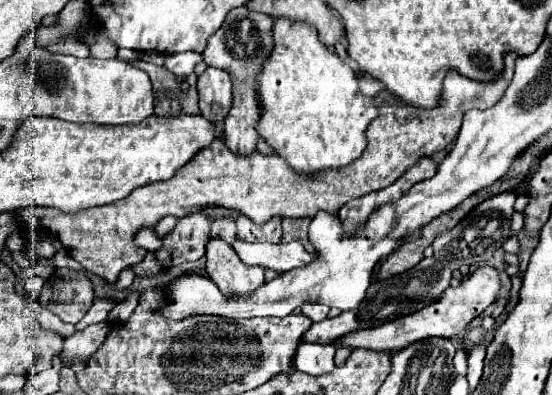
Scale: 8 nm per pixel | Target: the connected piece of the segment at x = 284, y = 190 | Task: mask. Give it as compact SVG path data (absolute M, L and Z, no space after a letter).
M517 52L505 54L505 68L495 82L475 82L471 78L459 76L457 72L447 72L441 100L435 108L381 104L379 116L369 124L369 144L361 154L361 160L355 160L349 164L349 168L341 168L341 172L329 172L325 180L301 180L301 176L293 176L293 172L289 172L289 164L285 164L285 160L281 160L277 154L263 156L253 152L253 156L233 156L233 152L225 148L225 140L221 136L213 140L209 148L201 150L167 182L145 184L135 188L125 200L87 208L75 214L41 208L39 224L41 228L49 230L63 244L69 256L81 262L85 270L113 284L123 268L143 260L145 250L135 244L135 234L143 228L155 228L155 224L165 216L183 218L207 206L237 210L251 218L255 224L265 224L273 216L313 218L319 210L335 214L349 200L393 184L411 166L415 166L417 160L441 152L451 140L455 140L467 110L489 108L501 100L513 78L513 66L517 58Z

